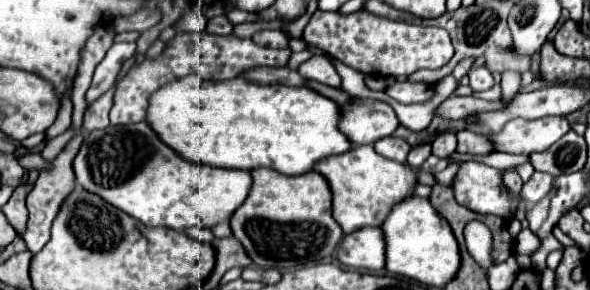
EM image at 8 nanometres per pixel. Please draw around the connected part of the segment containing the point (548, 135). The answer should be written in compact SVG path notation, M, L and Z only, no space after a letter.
M545 116L537 120L515 118L507 122L499 134L489 134L489 138L499 152L531 154L547 150L565 132L569 132L569 122L563 116Z

